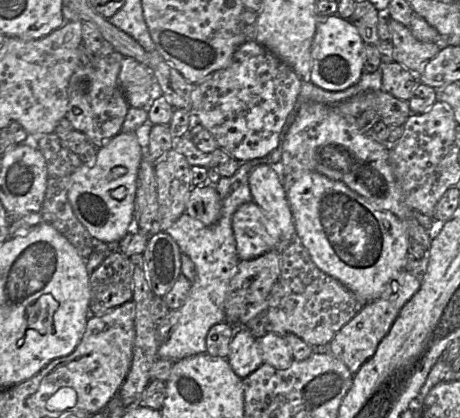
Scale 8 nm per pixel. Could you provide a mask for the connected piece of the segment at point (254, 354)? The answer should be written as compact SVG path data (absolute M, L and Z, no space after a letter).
M236 330L227 361L239 378L249 376L264 363L258 340L247 331Z

